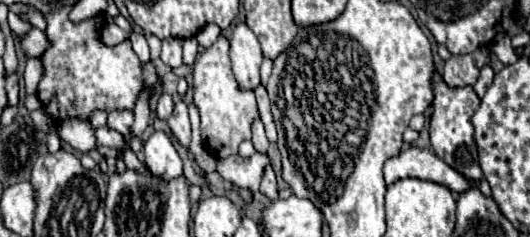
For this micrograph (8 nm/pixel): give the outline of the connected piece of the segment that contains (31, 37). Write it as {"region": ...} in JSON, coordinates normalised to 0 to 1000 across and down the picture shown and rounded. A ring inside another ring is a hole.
{"region":[[[60,114],[60,122],[42,156],[42,173],[38,173],[38,198],[42,198],[42,224],[49,232],[49,249],[57,249],[57,241],[75,241],[75,232],[91,207],[91,190],[94,190],[91,156],[87,156],[75,122],[68,122],[68,114]]]}

